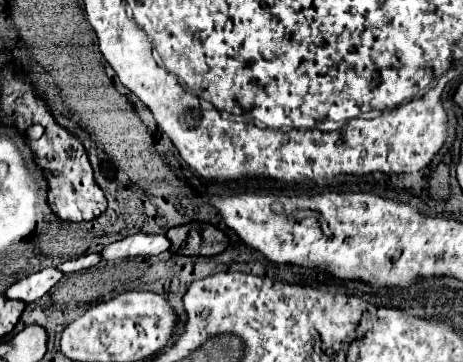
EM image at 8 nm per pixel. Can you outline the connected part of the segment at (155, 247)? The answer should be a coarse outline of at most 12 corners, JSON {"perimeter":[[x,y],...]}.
{"perimeter":[[130,234],[102,250],[104,260],[170,250],[164,234]]}

